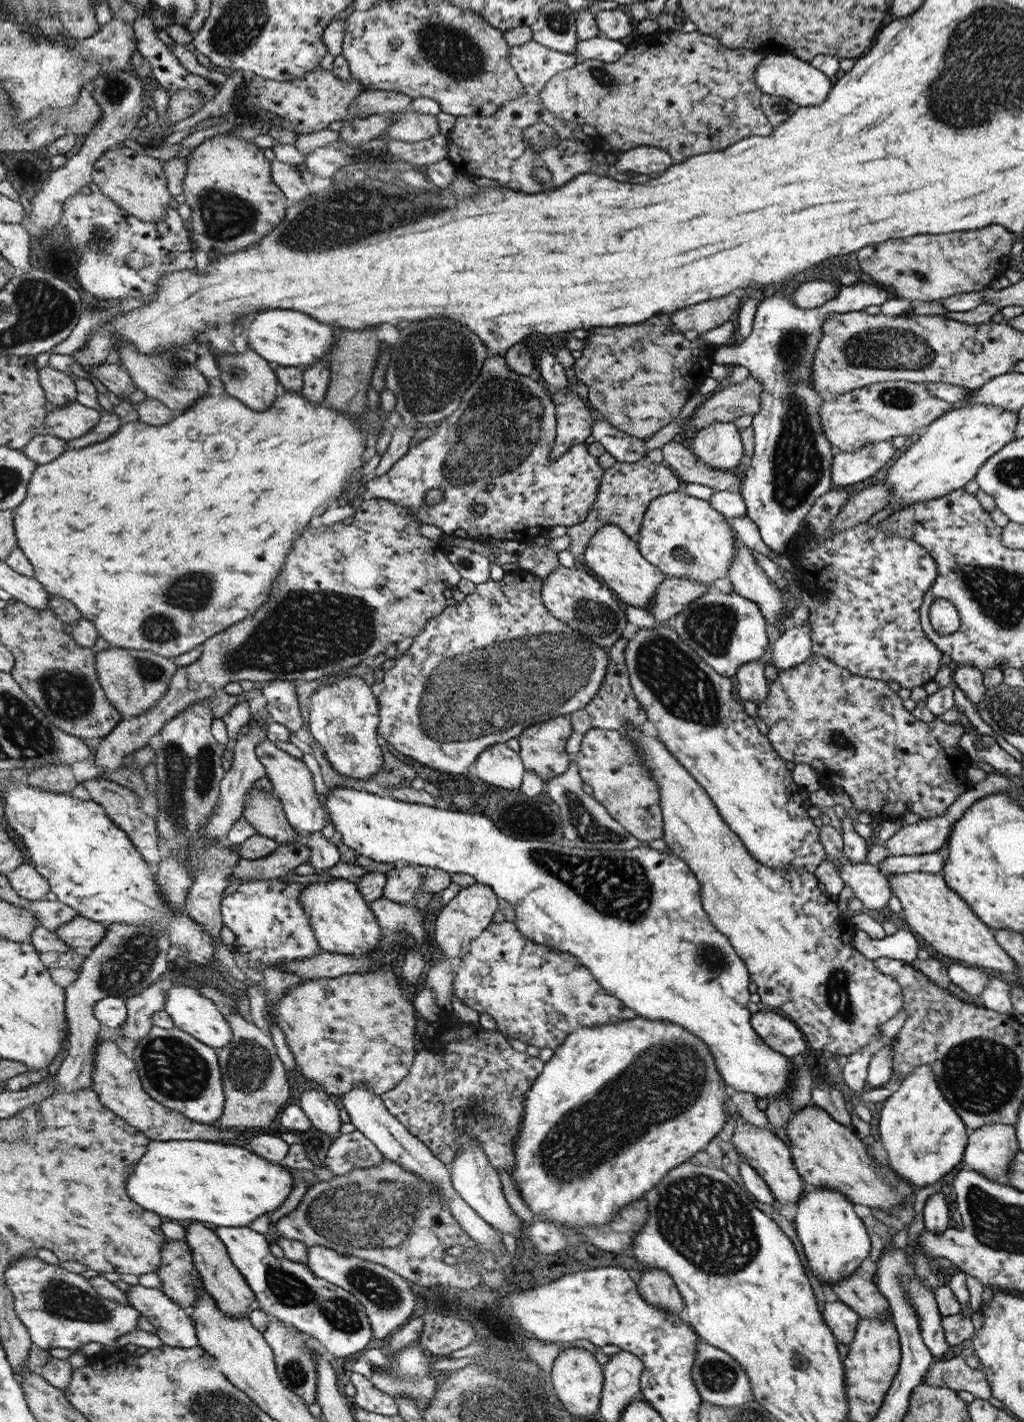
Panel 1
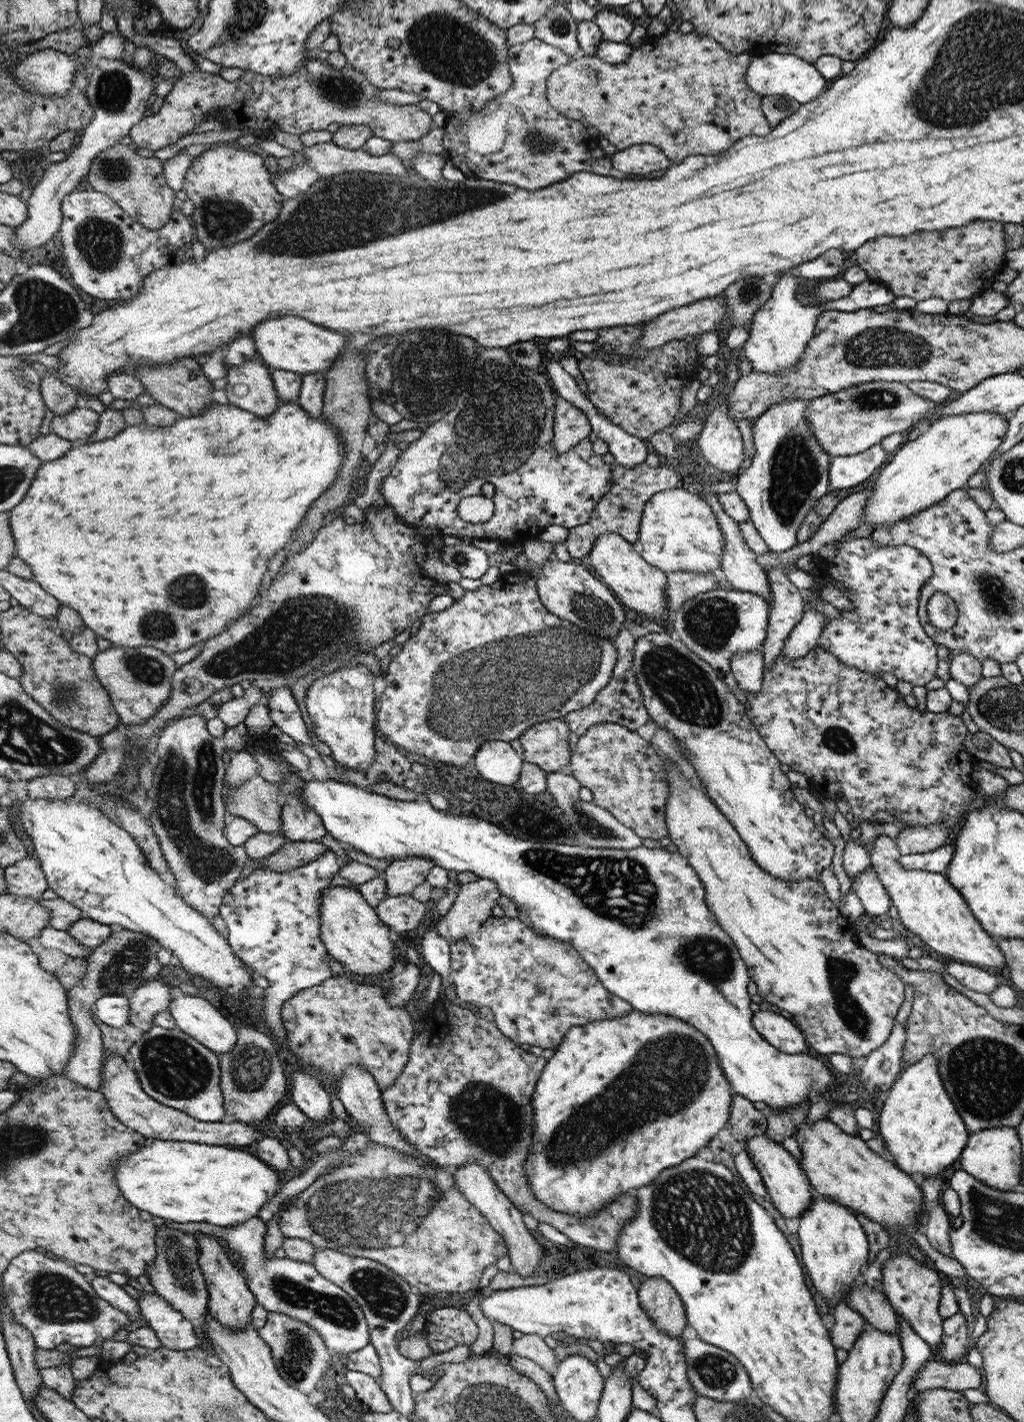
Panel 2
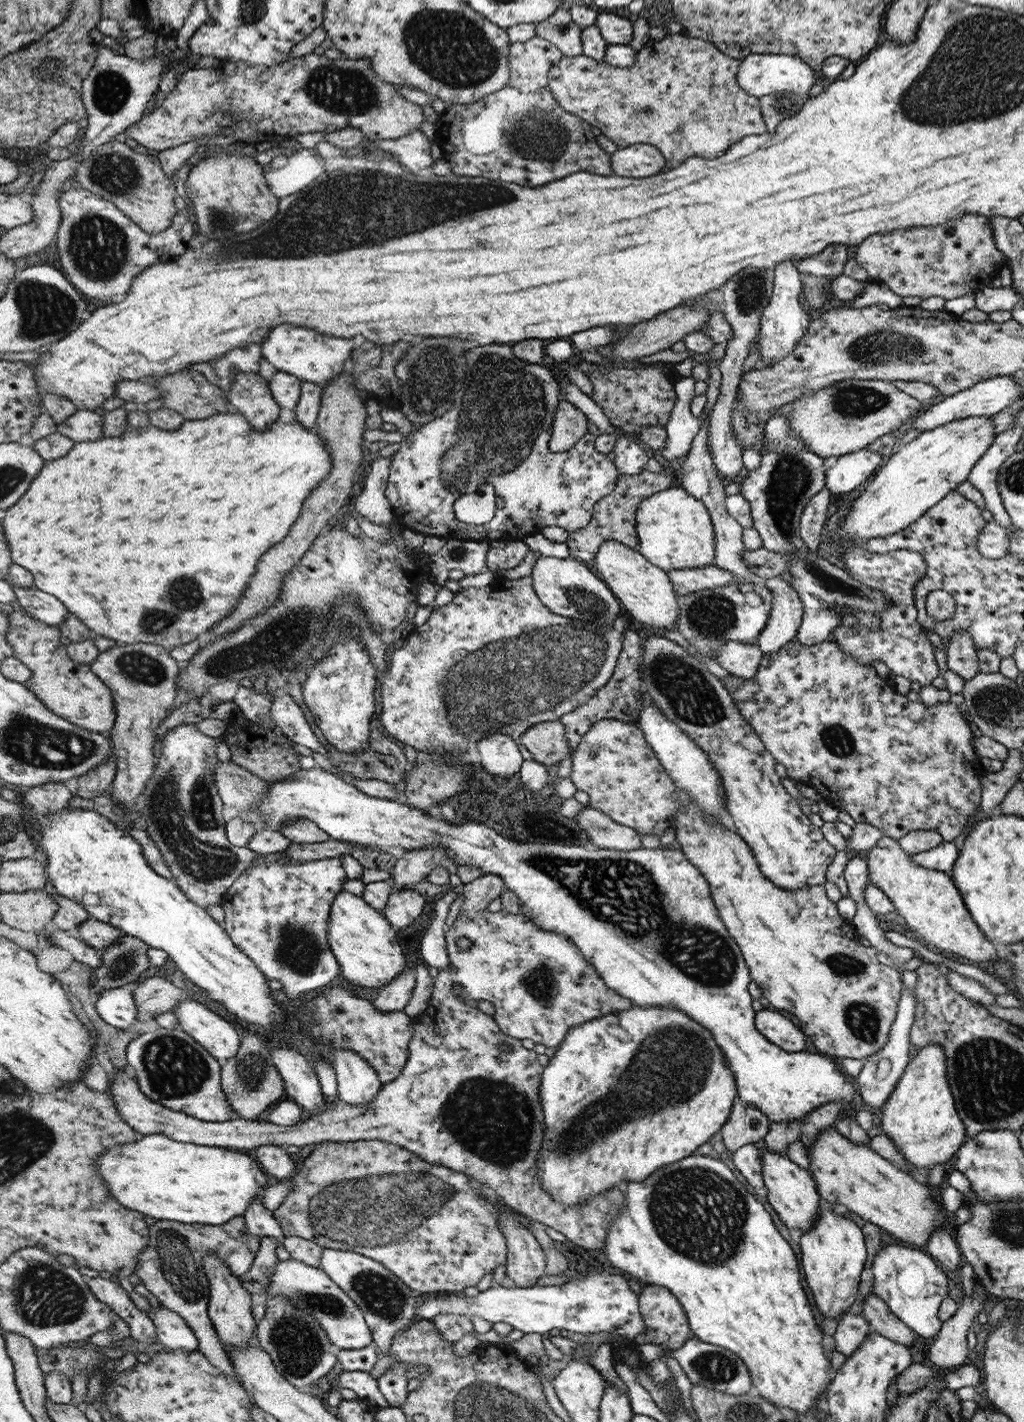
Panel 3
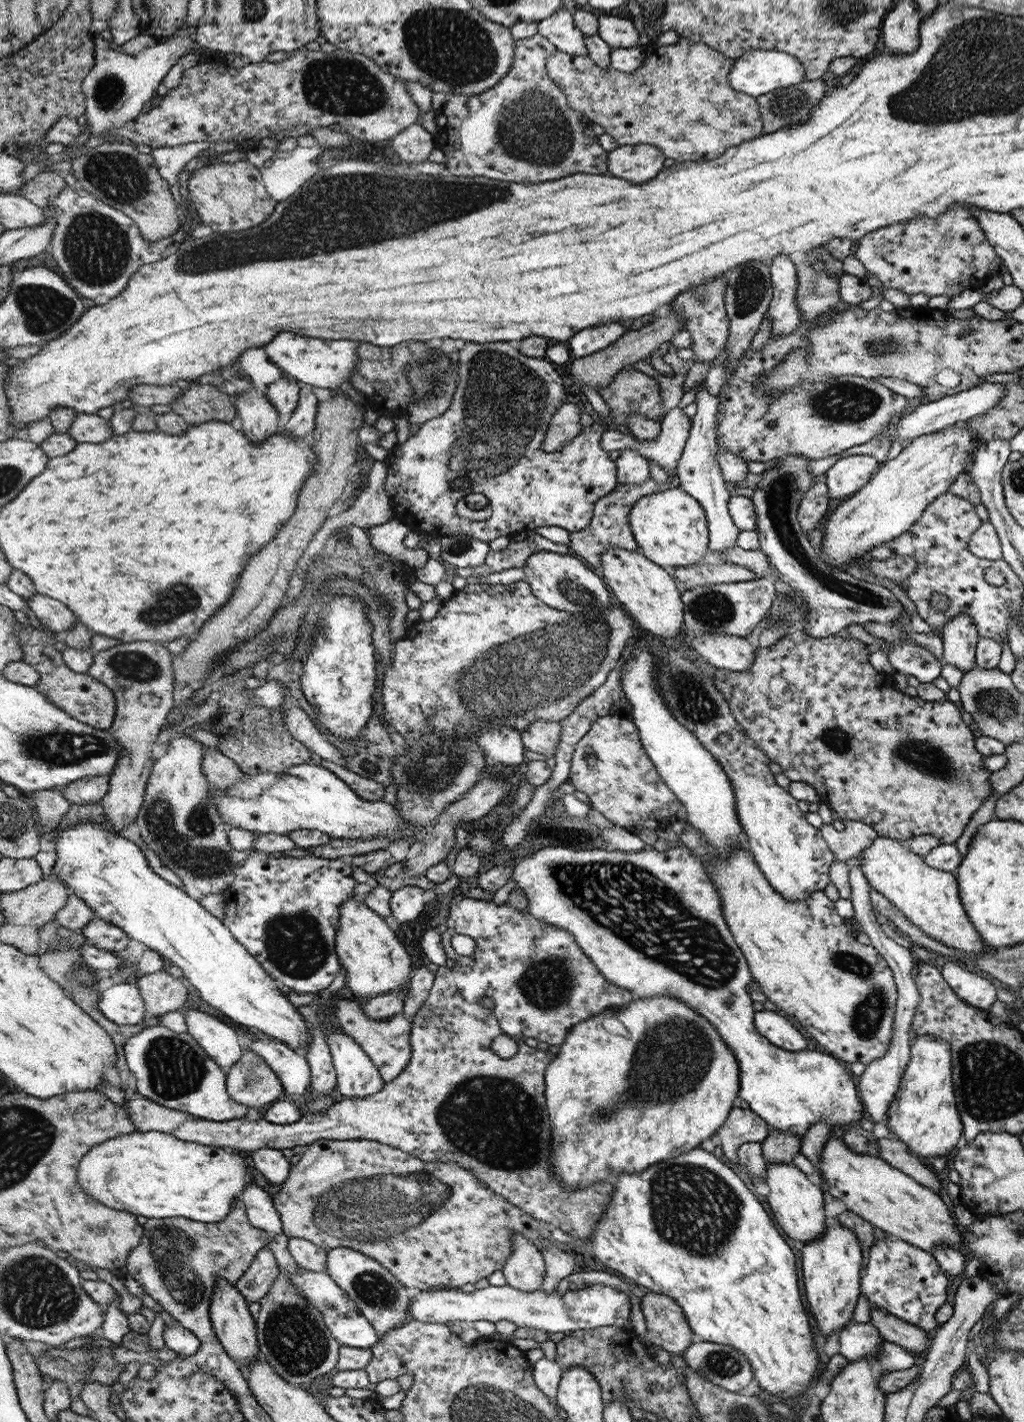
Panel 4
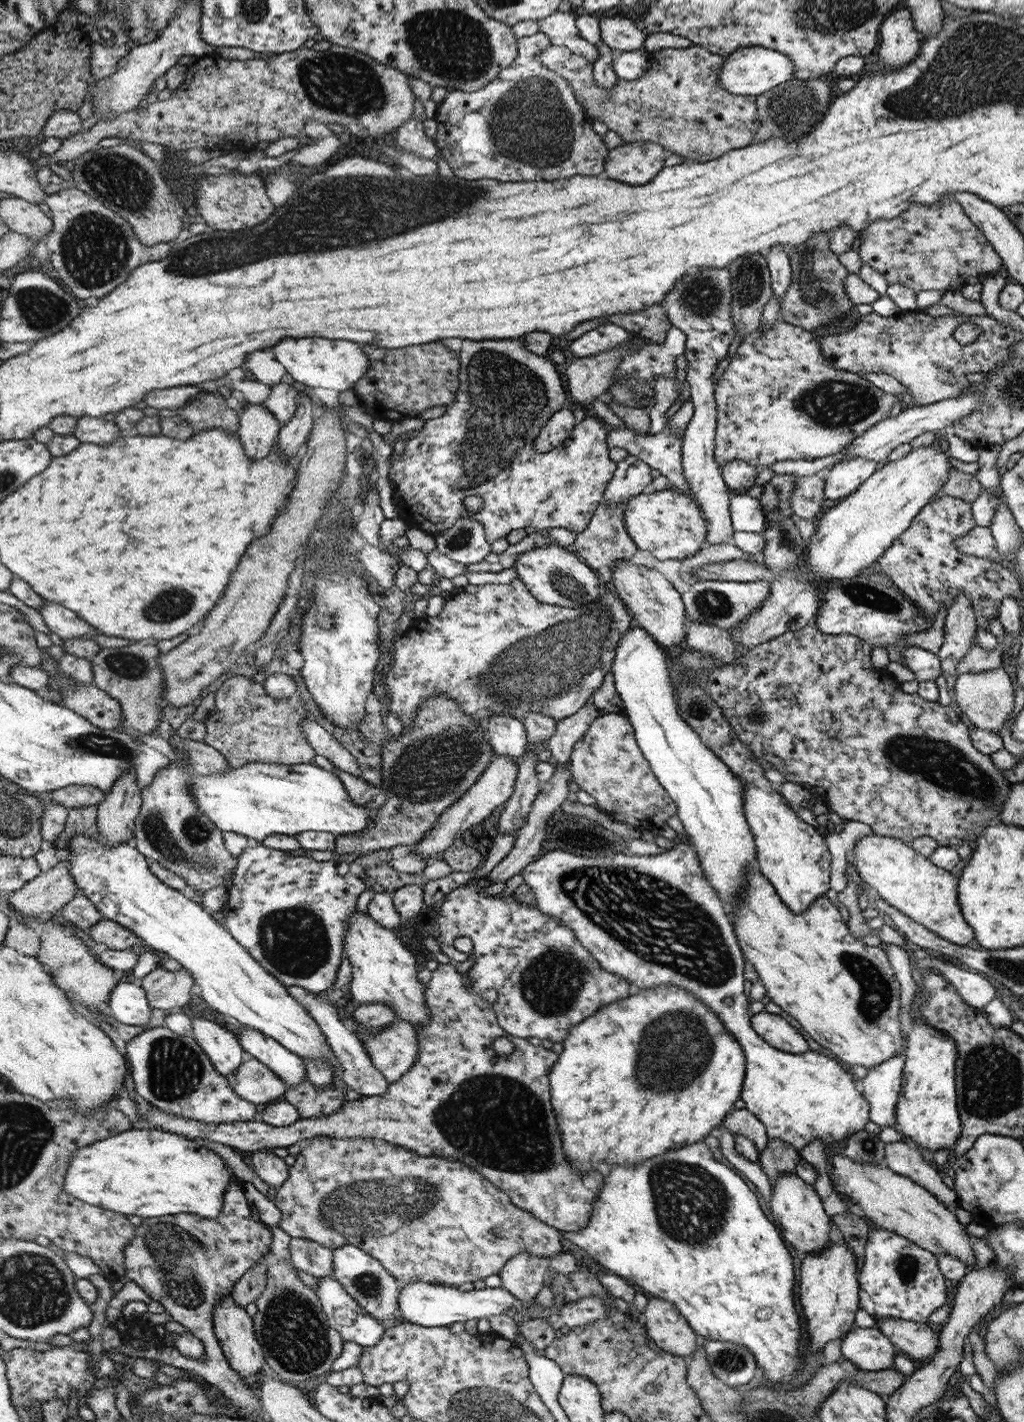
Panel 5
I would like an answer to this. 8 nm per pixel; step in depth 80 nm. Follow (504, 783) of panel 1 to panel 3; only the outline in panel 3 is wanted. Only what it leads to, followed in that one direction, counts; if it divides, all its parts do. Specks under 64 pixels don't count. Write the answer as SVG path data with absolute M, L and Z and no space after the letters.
M494 733L483 738L478 742L475 753L484 770L500 778L514 776L525 762L518 749L518 741L507 734Z

